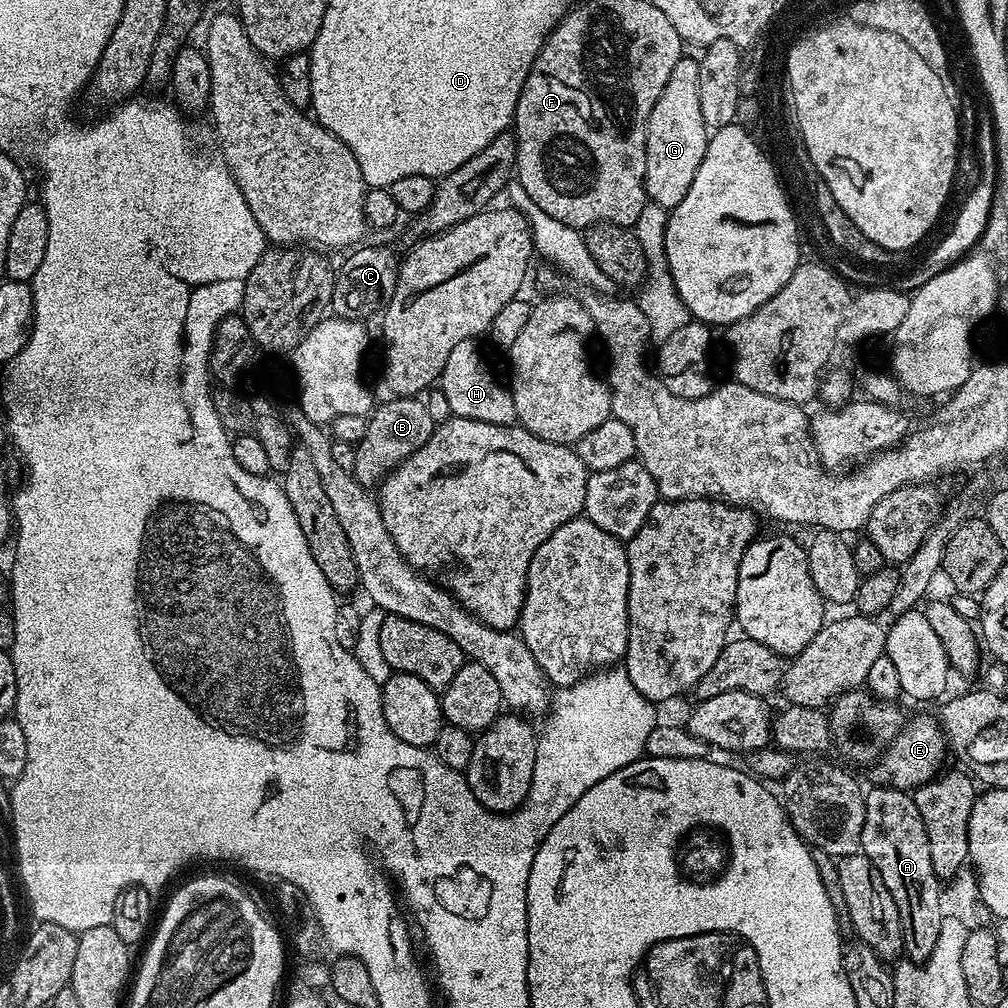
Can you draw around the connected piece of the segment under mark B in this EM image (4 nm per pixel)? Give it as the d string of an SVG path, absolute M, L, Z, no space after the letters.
M414 396L392 398L389 404L381 408L379 405L367 417L366 434L362 434L354 446L356 453L351 473L357 482L365 486L379 485L385 476L390 475L403 460L414 455L429 440L432 431L438 427L438 420L432 417L431 410L422 401Z

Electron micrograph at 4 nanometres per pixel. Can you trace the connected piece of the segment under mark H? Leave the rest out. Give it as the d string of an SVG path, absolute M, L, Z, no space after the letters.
M475 339L458 342L458 346L454 346L454 350L450 350L446 358L446 366L440 375L438 388L444 391L444 400L448 403L449 413L452 416L470 418L478 422L515 425L517 418L511 387L505 381L503 384L492 373L483 350L476 343Z

